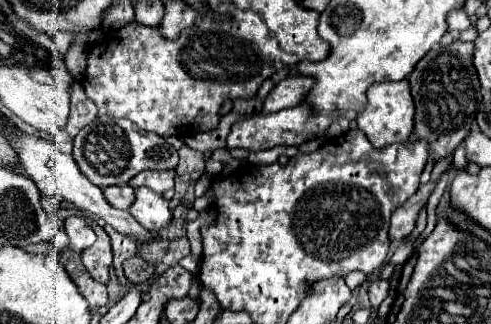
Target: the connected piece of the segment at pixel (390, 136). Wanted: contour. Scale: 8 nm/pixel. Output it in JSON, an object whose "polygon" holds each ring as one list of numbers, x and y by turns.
{"polygon":[[407,80,381,82,371,86,371,90,367,90,367,106,363,112,357,114,357,126,369,138,373,148,383,148,385,144,409,140,413,130,413,114,415,114,415,106,411,102]]}

